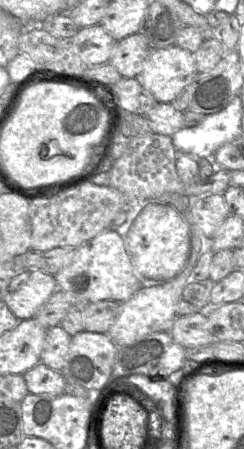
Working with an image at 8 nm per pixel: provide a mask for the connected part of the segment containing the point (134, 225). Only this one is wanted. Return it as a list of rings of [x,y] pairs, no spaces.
[[[130,202],[128,205],[128,208],[122,209],[122,211],[127,211],[127,219],[126,221],[119,226],[118,228],[111,228],[118,232],[118,234],[121,236],[121,238],[124,241],[125,249],[127,254],[130,257],[130,260],[133,264],[135,272],[140,277],[145,277],[150,280],[156,280],[160,282],[167,282],[173,280],[176,276],[178,276],[186,266],[186,263],[188,262],[190,251],[191,251],[191,238],[190,238],[190,228],[188,222],[185,220],[183,215],[173,206],[163,203],[151,203],[144,207],[144,202]]]

